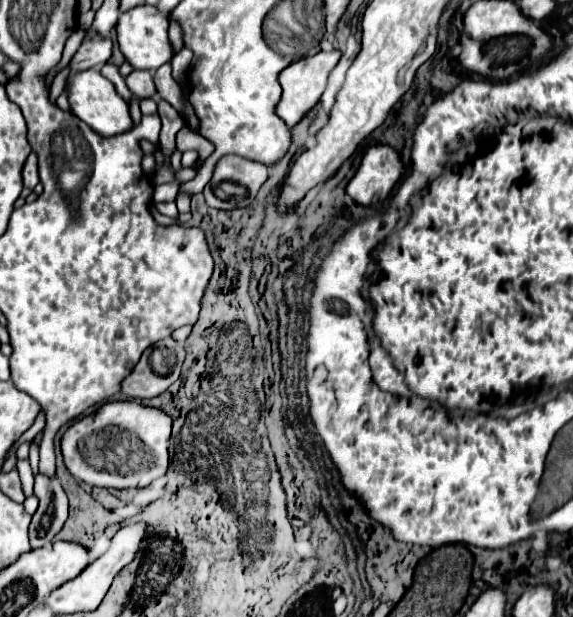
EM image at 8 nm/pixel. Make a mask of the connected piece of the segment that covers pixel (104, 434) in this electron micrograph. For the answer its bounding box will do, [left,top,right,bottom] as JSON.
[62,401,172,487]

